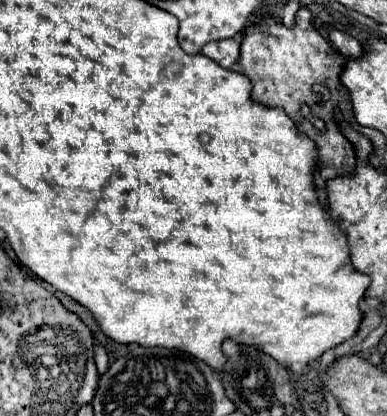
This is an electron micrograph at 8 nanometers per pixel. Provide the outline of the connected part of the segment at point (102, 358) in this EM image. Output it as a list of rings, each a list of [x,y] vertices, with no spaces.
[[[95,341],[95,351],[93,351],[93,353],[95,353],[95,355],[93,355],[93,359],[95,359],[97,371],[99,371],[99,373],[105,373],[105,371],[107,371],[107,367],[109,367],[109,355],[107,355],[105,347],[103,347],[101,343],[97,343],[97,341]]]

